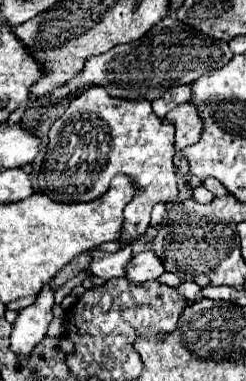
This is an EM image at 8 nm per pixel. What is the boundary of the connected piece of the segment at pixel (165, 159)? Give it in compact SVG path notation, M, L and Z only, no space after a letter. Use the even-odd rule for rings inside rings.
M91 85L83 89L67 107L67 111L51 125L49 129L49 143L47 153L39 171L39 191L49 195L55 201L61 203L77 203L77 201L93 201L101 197L111 183L111 177L117 173L125 173L133 179L137 179L137 185L141 187L141 193L135 195L135 199L125 207L125 223L123 223L123 235L121 243L129 243L131 239L137 239L143 235L149 227L151 209L155 203L167 203L167 201L179 201L179 187L177 187L177 175L173 165L173 123L165 123L161 117L153 113L151 101L127 101L127 99L113 99L107 95L103 87Z

